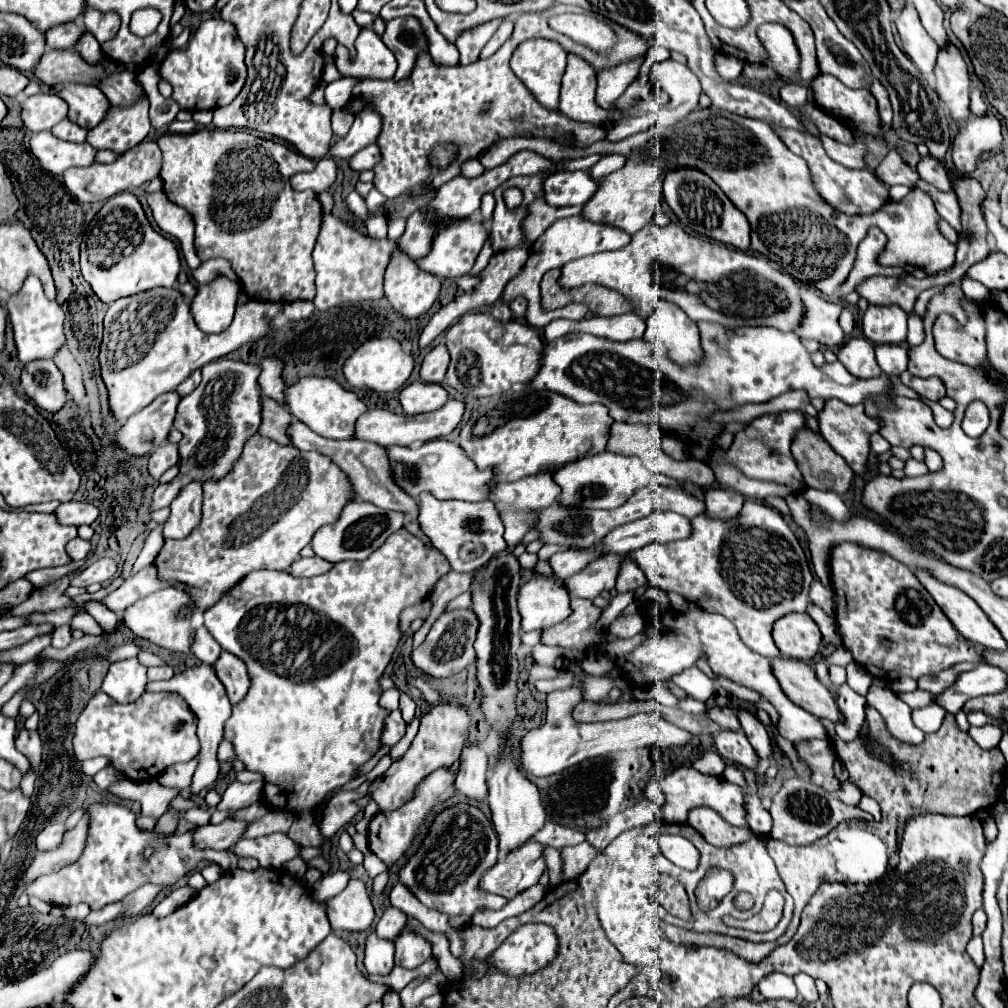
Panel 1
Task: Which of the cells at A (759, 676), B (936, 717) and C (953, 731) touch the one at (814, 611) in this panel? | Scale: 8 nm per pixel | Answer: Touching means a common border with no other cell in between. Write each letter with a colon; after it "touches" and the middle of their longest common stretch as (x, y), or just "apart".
A: apart
B: apart
C: apart

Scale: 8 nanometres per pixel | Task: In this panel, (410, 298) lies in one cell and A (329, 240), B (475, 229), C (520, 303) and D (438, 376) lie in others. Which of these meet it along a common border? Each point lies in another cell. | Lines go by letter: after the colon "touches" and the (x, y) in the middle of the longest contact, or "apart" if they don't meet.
A: touches (385, 270)
B: touches (427, 271)
C: apart
D: apart

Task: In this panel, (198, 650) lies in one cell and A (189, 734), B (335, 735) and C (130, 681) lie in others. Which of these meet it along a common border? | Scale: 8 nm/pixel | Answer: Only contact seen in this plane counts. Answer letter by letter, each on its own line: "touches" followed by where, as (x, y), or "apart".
A: apart
B: touches (213, 637)
C: apart

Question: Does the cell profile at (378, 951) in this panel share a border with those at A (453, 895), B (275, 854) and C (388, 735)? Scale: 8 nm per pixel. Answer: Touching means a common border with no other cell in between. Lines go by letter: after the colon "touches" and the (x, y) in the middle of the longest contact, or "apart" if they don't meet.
A: apart
B: apart
C: apart

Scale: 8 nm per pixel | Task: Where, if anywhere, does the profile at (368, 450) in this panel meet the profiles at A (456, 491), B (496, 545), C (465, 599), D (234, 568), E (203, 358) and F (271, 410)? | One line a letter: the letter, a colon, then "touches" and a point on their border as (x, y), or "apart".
A: touches (393, 480)
B: touches (418, 508)
C: apart
D: touches (330, 460)
E: apart
F: touches (287, 432)

